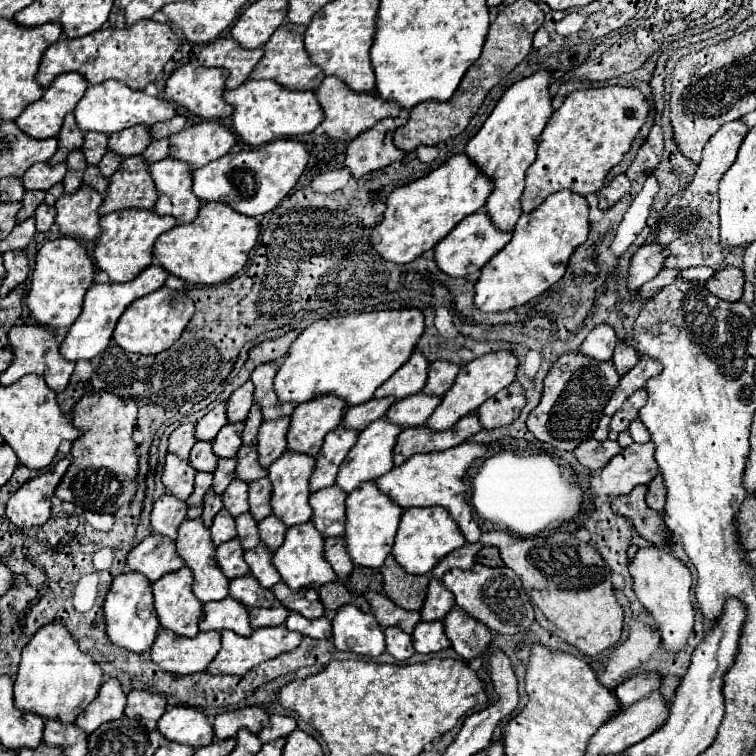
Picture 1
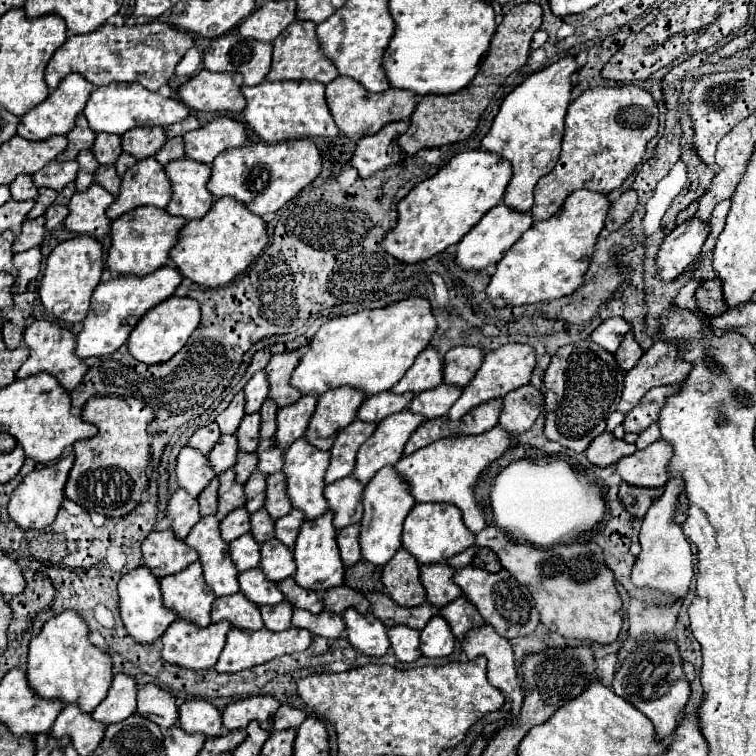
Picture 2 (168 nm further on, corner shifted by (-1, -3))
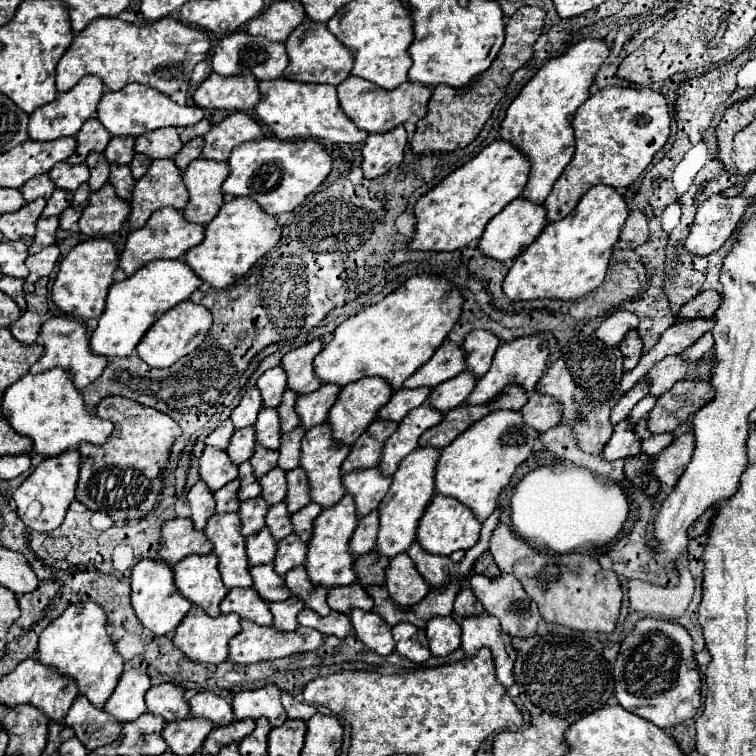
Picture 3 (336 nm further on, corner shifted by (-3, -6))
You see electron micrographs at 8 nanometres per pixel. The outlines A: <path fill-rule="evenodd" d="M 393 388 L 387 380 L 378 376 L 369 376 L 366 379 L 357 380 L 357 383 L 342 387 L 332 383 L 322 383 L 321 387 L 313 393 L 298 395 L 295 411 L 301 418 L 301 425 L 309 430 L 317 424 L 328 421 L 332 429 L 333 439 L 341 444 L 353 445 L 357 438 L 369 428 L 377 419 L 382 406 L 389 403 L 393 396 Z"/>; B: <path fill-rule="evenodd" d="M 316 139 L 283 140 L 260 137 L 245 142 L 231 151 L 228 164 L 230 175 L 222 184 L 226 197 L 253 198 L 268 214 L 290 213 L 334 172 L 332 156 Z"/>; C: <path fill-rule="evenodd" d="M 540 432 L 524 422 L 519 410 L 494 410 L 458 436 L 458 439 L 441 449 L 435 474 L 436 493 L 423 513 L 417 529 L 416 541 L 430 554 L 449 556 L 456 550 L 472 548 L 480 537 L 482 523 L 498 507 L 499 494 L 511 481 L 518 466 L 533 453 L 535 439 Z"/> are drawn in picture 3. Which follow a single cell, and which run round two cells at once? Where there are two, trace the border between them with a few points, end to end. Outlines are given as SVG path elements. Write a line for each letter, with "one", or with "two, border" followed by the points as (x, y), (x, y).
A: two, border (342, 387), (329, 409), (327, 414), (328, 420)
B: one
C: two, border (436, 493), (456, 497), (481, 523)

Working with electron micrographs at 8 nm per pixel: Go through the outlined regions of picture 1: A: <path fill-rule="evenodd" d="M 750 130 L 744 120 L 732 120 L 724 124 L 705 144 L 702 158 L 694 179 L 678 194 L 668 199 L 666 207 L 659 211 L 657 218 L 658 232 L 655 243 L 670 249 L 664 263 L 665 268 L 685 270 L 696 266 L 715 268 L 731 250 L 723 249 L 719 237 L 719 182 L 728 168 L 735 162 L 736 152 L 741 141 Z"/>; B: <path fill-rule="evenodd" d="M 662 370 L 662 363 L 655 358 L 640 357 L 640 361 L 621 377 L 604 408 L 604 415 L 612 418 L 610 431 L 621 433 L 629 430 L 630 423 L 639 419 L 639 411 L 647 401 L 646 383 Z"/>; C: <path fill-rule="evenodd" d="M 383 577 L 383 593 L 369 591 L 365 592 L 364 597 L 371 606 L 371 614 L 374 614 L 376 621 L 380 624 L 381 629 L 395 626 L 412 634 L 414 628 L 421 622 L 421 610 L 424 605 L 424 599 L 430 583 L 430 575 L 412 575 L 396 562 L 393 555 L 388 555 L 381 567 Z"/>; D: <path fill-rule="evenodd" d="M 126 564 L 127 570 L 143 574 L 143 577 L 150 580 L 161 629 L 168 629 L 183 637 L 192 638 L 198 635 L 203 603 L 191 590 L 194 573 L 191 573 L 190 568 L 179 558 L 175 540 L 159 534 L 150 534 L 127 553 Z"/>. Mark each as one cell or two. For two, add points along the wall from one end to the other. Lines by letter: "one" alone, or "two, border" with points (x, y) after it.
A: one
B: two, border (644, 387), (636, 389), (611, 417)
C: two, border (383, 593), (397, 605), (418, 611)
D: two, border (184, 564), (180, 569), (165, 573), (151, 583)

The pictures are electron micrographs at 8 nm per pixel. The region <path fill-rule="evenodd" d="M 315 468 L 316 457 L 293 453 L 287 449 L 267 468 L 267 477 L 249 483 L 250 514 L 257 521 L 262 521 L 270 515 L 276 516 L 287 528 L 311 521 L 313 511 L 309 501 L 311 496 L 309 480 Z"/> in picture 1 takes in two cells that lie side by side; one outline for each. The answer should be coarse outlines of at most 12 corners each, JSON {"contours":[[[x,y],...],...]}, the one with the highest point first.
{"contours":[[[287,449],[270,467],[272,515],[311,521],[316,457]],[[271,480],[249,483],[250,514],[257,521],[272,515]]]}

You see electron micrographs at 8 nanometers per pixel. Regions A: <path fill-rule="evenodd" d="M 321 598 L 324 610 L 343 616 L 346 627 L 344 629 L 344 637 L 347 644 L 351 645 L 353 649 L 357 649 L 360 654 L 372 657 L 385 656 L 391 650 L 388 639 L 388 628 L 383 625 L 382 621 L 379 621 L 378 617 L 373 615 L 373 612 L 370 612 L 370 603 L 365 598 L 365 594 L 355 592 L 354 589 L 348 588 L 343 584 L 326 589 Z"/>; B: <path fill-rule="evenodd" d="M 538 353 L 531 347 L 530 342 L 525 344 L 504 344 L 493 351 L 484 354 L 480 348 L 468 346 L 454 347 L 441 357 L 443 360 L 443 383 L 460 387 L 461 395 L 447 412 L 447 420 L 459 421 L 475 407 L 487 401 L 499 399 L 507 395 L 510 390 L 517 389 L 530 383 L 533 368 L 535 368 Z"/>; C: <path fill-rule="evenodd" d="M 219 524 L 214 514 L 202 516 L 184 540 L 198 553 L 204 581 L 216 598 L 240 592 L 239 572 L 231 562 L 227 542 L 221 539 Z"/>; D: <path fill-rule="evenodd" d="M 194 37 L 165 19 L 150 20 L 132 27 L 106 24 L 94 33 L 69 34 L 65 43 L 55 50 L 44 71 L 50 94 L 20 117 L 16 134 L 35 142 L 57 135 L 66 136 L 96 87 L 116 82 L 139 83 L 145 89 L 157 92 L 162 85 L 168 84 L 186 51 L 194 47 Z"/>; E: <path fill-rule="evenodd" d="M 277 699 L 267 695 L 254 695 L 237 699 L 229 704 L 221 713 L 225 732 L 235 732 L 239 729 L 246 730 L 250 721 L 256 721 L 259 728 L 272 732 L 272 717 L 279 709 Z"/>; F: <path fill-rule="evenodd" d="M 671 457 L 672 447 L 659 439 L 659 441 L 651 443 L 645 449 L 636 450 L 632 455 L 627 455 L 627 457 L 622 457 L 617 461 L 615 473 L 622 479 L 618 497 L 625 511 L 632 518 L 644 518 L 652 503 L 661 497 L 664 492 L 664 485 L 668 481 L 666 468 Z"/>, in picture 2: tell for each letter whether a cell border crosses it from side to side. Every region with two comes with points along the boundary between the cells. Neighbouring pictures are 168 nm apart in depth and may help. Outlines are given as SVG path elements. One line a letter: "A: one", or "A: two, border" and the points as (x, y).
A: two, border (369, 612), (362, 613), (353, 607), (349, 607), (342, 614)
B: two, border (484, 354), (478, 368), (462, 390)
C: one
D: two, border (96, 86), (79, 72), (69, 72), (50, 92)
E: one
F: two, border (622, 482), (635, 486), (661, 486), (663, 488)

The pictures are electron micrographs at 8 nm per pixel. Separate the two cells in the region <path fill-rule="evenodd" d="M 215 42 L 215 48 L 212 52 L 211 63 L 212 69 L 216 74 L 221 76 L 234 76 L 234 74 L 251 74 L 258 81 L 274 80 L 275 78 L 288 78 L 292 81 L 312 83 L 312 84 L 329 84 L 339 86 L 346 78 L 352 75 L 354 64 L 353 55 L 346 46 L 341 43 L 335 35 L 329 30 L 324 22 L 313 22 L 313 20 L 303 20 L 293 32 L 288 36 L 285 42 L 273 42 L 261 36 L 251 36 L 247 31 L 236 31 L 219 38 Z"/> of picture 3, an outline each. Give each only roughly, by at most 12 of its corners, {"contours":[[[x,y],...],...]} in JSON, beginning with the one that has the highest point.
{"contours":[[[303,20],[284,43],[282,78],[336,87],[353,55],[324,22]],[[247,31],[219,38],[212,69],[221,76],[280,78],[284,42]]]}

